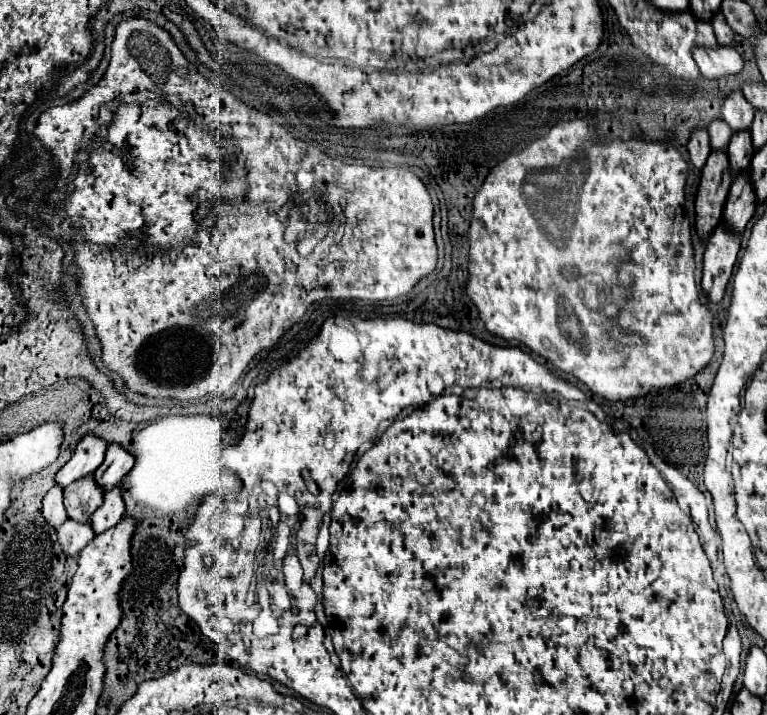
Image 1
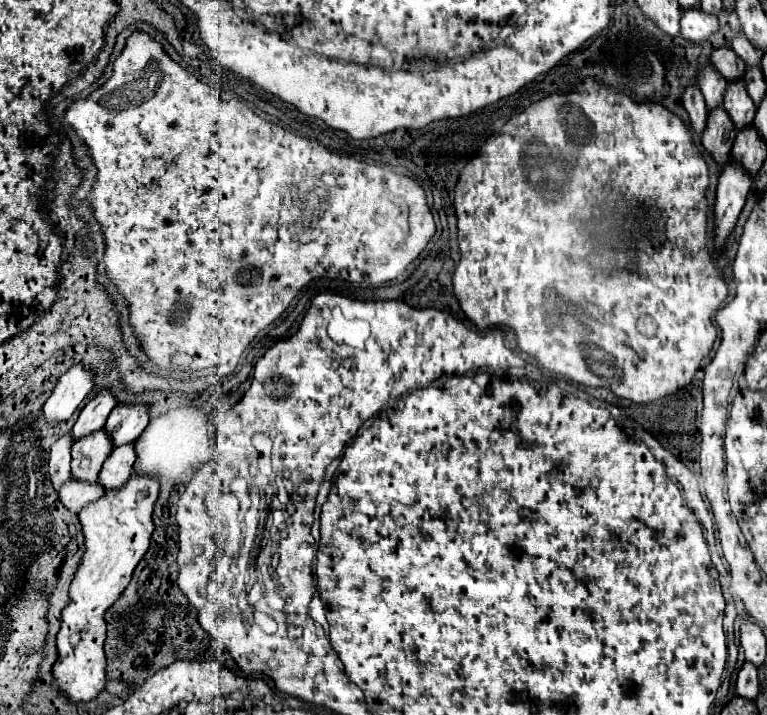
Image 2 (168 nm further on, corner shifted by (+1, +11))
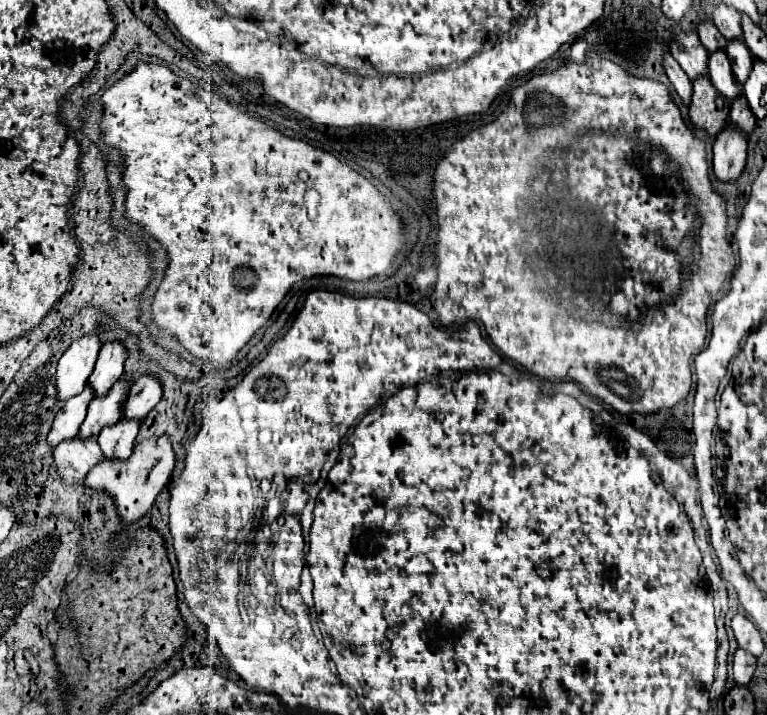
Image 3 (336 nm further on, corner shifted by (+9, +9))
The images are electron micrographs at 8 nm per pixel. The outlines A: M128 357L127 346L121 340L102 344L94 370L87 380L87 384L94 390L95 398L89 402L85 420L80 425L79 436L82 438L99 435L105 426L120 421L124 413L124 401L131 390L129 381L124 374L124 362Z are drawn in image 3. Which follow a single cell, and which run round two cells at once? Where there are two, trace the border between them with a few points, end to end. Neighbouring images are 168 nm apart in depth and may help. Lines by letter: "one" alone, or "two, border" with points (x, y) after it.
A: two, border (122, 374), (105, 393), (95, 396)

